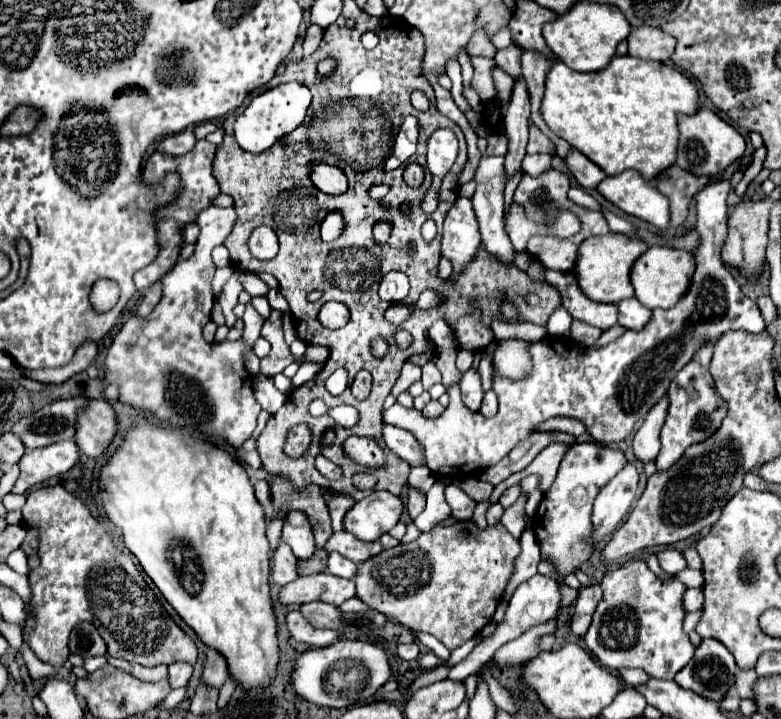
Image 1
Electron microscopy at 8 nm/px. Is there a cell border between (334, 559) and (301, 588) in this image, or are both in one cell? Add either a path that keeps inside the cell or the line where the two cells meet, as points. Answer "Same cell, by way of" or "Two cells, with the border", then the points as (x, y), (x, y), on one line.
Two cells, with the border (327, 571), (333, 574), (333, 576), (338, 576), (346, 579), (353, 579)

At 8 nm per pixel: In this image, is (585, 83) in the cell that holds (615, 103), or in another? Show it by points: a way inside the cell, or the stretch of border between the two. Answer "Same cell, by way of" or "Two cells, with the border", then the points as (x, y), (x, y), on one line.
Same cell, by way of (601, 90)

